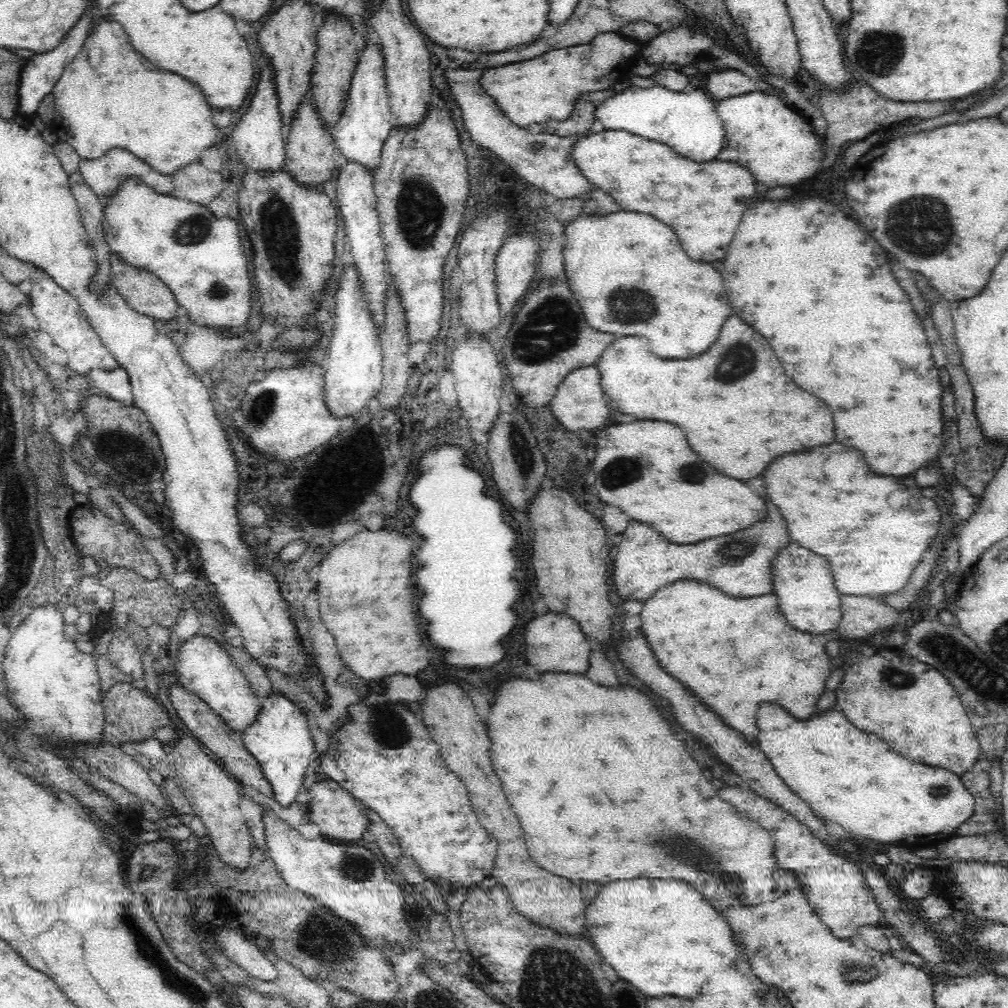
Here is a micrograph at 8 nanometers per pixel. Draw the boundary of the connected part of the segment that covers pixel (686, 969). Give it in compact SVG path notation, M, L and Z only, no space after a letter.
M636 878L636 880L618 880L618 882L612 882L612 884L600 886L596 900L594 900L592 904L587 905L585 930L586 937L594 944L594 948L602 954L602 958L608 960L608 964L614 966L614 970L616 970L626 982L630 982L632 986L636 986L636 988L638 988L642 994L646 994L646 996L658 997L668 994L668 996L676 997L686 996L687 1000L694 1000L694 998L698 996L698 992L700 992L700 984L708 982L708 976L712 976L712 974L718 972L718 970L724 970L724 972L726 972L726 970L734 968L734 960L736 960L738 954L740 954L738 946L734 944L732 928L728 926L726 918L720 916L720 914L702 898L702 894L700 894L697 888L694 888L692 884L684 884L682 880L666 880L666 878L660 878L660 880L654 880L654 878L652 878L652 880L648 880L648 878Z

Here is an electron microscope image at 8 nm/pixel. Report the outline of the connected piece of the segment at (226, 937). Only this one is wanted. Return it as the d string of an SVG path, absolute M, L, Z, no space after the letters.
M223 928L217 934L217 942L223 948L223 954L237 962L254 978L261 981L275 981L278 970L274 962L246 937L236 933L234 929Z

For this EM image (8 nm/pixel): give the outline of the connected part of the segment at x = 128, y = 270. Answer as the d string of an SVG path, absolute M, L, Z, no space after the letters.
M111 253L112 280L110 284L136 311L156 320L172 320L181 307L174 293L154 274L123 262Z

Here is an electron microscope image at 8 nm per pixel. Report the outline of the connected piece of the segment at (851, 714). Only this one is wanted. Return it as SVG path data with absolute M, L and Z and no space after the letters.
M860 646L852 656L846 658L844 664L844 680L836 690L836 706L846 714L846 718L864 732L878 734L884 742L890 744L894 752L906 756L910 760L918 760L920 764L930 764L953 772L960 776L967 773L978 758L982 758L980 743L974 734L964 704L952 684L932 666L918 662L916 658L904 656L902 652L886 652L872 646Z

